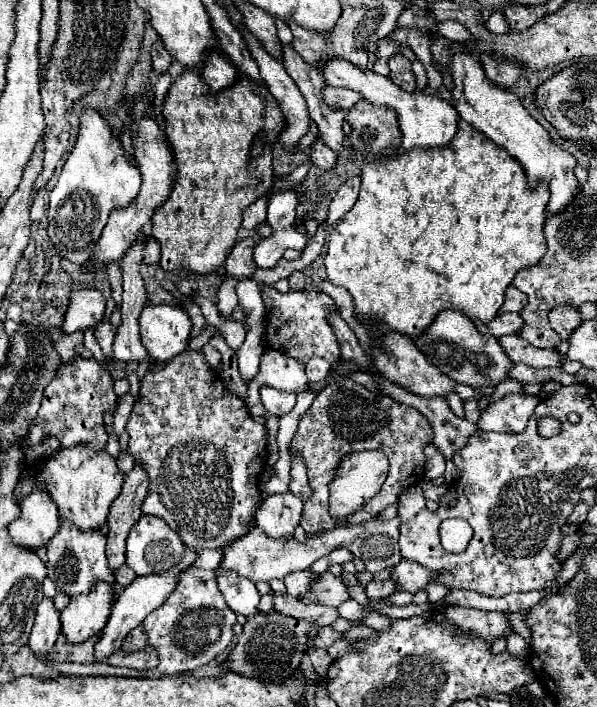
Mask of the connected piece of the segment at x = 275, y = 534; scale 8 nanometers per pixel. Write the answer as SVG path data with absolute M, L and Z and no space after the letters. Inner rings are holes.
M291 492L275 494L263 500L255 514L255 524L271 538L293 538L303 512L303 502Z

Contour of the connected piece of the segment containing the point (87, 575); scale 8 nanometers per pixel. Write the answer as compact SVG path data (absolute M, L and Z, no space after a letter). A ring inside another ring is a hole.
M61 524L59 532L55 534L55 540L47 546L47 576L55 582L57 590L67 594L69 598L77 594L87 594L91 592L99 582L107 582L111 588L115 588L115 576L113 570L107 568L107 558L105 558L105 536L95 530L95 532L79 532L73 524Z

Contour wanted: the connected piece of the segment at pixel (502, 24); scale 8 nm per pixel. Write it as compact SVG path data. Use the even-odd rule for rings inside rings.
M495 10L495 12L489 16L489 20L485 22L485 28L487 28L489 32L493 32L493 34L503 34L503 32L509 30L509 24L507 24L505 20L507 20L507 18L503 16L503 12L501 12L501 10Z

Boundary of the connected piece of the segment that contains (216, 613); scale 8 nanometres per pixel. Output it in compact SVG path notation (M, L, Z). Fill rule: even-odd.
M187 568L179 574L177 588L169 594L169 598L141 622L141 630L147 634L147 644L159 654L157 672L177 676L209 664L217 654L227 650L235 636L235 624L237 614L225 604L215 572Z

